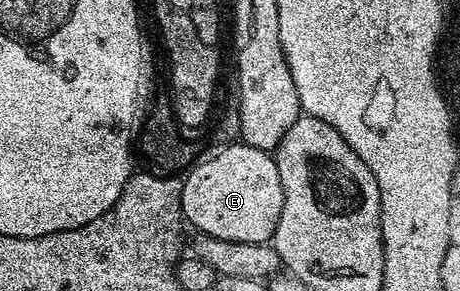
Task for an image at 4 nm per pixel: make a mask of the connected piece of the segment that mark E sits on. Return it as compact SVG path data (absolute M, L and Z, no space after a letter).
M227 143L222 148L220 153L213 154L208 161L203 159L192 165L186 176L182 178L183 193L179 197L179 202L183 208L186 224L189 223L193 228L199 229L195 231L200 234L226 241L270 242L275 235L277 219L281 219L281 203L283 202L281 175L277 175L277 163L274 156L268 150L242 143Z

